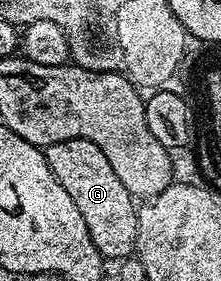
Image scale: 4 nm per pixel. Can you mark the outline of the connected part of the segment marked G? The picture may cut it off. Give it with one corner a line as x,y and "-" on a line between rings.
68,140
55,142
44,149
47,166
51,166
51,174
67,190
71,202
79,214
83,214
83,222
87,222
87,234
91,234
91,242
95,242
95,250
106,261
128,261
137,251
137,214
138,205
135,197
129,193
127,186
119,182
111,162
107,162
107,154
95,146
95,142
86,140

